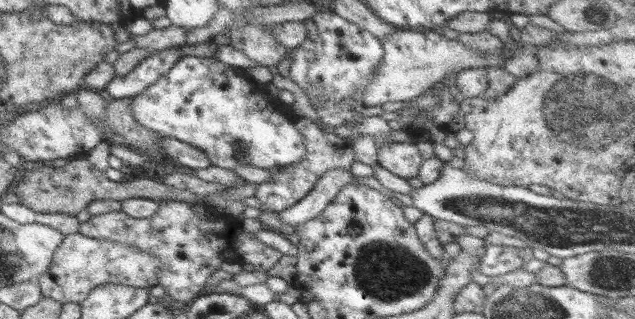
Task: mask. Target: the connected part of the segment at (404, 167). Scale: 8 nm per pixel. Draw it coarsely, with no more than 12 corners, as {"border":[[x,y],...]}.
{"border":[[391,142],[377,165],[401,179],[417,177],[423,159],[414,142]]}

